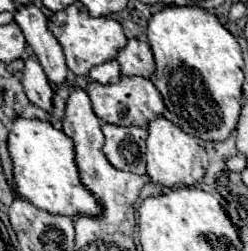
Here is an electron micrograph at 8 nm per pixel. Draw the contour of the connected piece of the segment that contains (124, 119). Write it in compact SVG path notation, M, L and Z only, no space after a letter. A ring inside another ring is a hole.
M123 75L119 79L119 83L115 83L115 85L101 85L97 81L89 81L85 91L91 99L93 113L101 121L111 123L111 125L125 125L125 127L135 125L135 127L147 129L147 121L151 121L151 117L159 117L165 111L161 93L145 77L127 77L127 75Z

